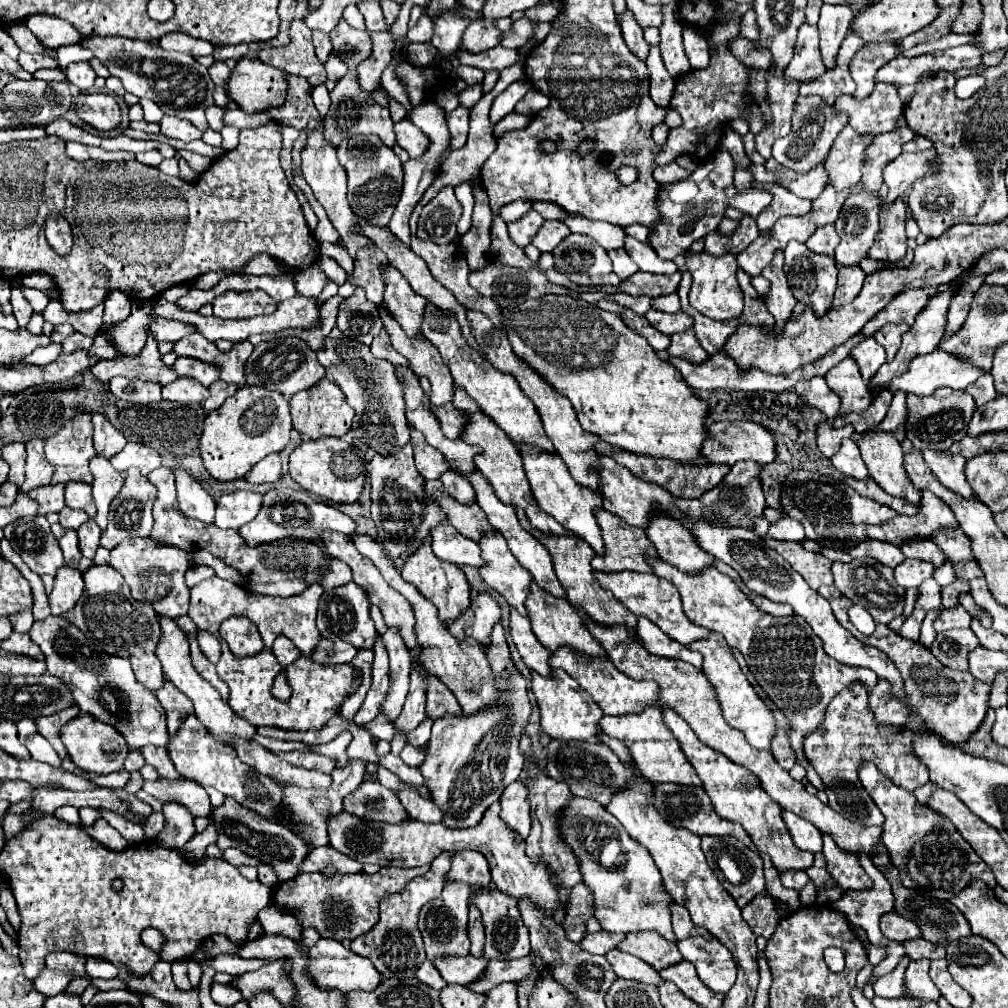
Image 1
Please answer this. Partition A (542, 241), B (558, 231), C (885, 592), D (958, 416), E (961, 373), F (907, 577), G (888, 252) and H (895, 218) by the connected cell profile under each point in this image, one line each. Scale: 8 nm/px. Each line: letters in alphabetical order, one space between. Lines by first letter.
A B
C
D
E
F
G H

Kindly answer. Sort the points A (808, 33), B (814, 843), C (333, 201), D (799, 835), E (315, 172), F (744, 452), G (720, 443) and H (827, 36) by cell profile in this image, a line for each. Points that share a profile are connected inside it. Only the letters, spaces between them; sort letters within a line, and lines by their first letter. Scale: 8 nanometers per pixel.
A
B D
C E
F G
H

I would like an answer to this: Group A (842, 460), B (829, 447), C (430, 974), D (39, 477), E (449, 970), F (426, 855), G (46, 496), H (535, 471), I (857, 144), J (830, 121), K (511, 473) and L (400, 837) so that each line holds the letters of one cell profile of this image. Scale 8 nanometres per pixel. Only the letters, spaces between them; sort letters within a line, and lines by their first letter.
A
B
C
D
E
F L
G
H
I
J
K

